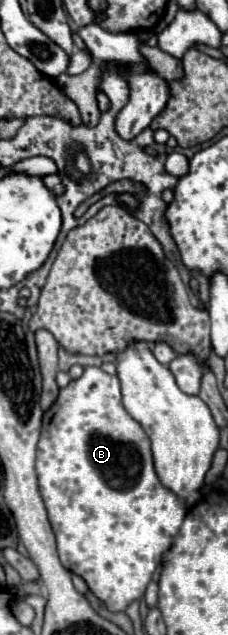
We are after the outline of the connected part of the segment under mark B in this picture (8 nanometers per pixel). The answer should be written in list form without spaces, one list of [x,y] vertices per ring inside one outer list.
[[[86,367],[80,379],[74,379],[60,389],[56,403],[42,419],[36,473],[62,565],[80,575],[110,611],[126,611],[132,601],[144,595],[146,585],[150,583],[162,553],[170,547],[170,539],[178,533],[188,507],[156,477],[150,439],[142,425],[126,413],[116,375],[108,375],[100,367]]]

